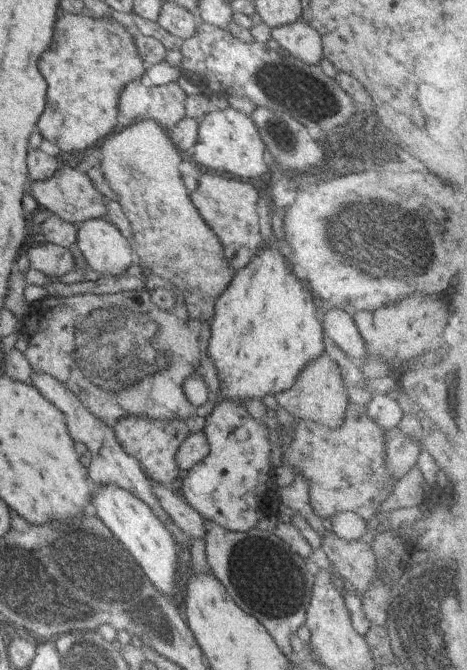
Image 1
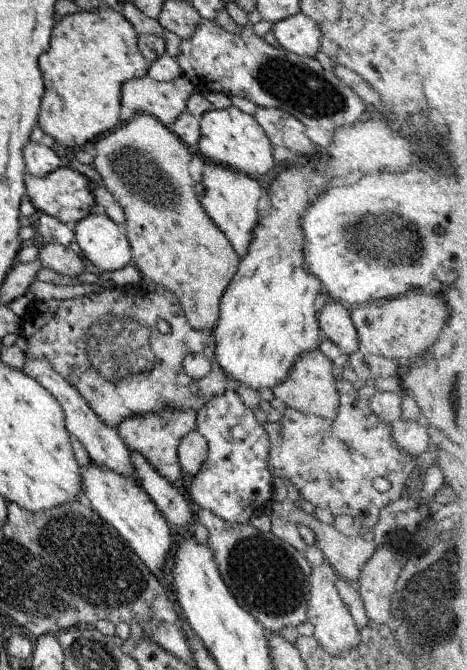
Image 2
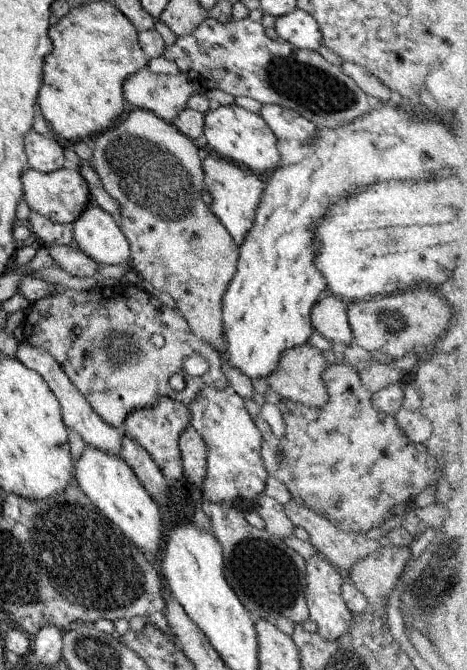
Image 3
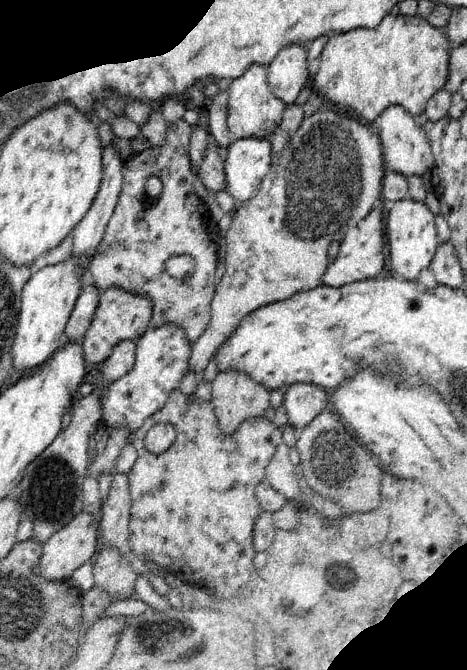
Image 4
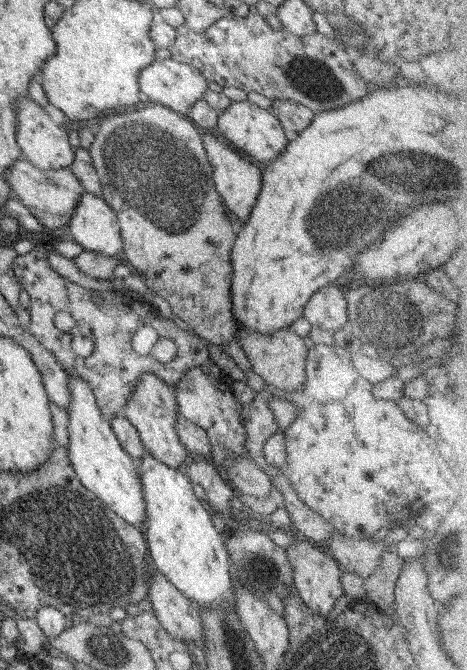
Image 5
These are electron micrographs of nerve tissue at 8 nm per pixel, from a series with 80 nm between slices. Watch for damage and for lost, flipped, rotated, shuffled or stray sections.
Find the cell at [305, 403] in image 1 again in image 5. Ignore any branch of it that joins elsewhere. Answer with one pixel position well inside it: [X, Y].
[279, 359]

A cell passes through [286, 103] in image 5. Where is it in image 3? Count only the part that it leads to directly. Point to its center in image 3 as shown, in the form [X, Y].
[285, 124]

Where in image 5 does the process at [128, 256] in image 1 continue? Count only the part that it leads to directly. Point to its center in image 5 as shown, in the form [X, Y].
[94, 227]

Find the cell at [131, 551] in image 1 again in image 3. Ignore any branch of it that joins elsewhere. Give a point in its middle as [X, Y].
[106, 480]

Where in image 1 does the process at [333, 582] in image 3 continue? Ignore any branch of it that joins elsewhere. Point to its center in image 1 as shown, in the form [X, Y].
[334, 644]

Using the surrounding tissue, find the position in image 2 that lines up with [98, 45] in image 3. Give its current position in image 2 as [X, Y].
[98, 45]

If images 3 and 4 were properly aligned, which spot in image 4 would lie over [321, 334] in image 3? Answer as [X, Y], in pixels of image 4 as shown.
[282, 408]

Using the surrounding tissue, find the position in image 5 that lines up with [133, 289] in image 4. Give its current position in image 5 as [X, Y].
[140, 394]

